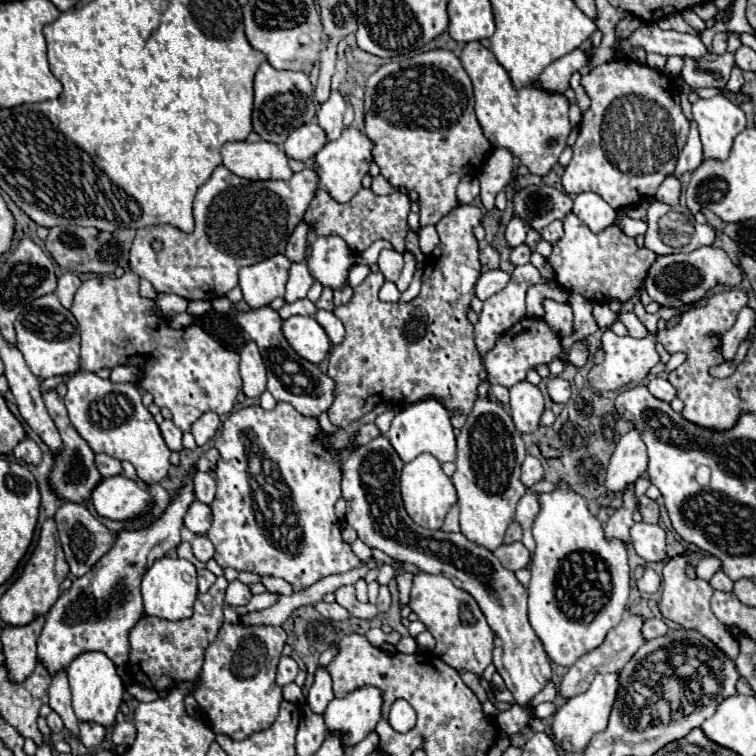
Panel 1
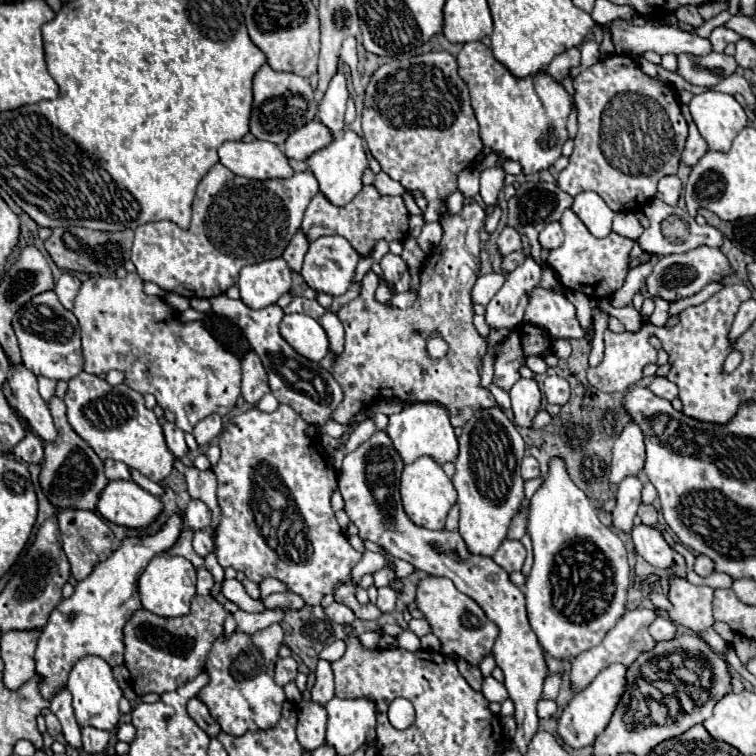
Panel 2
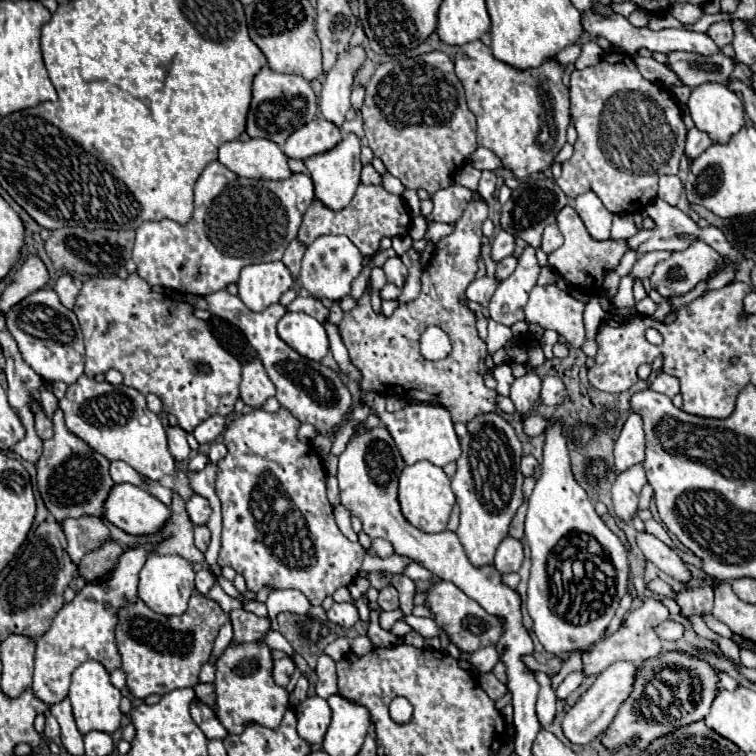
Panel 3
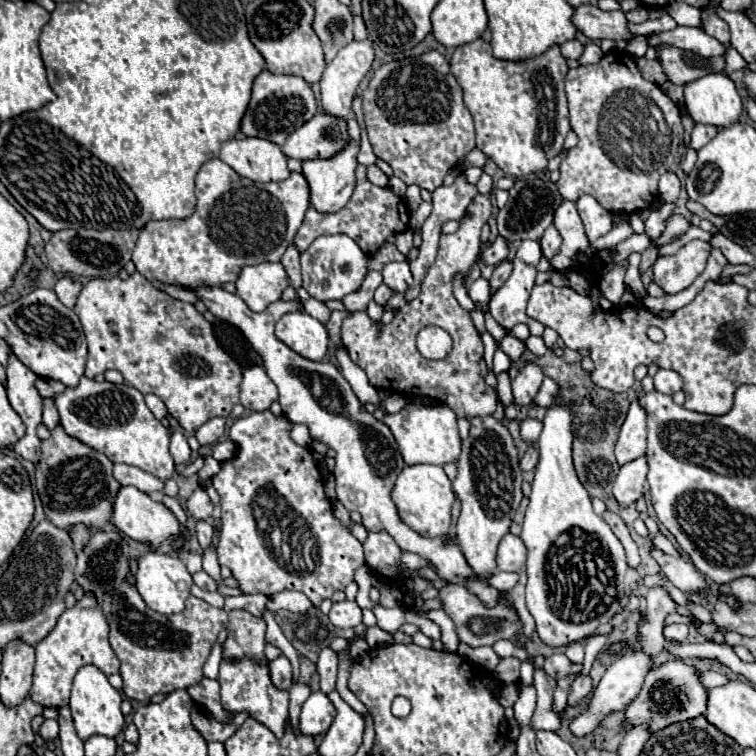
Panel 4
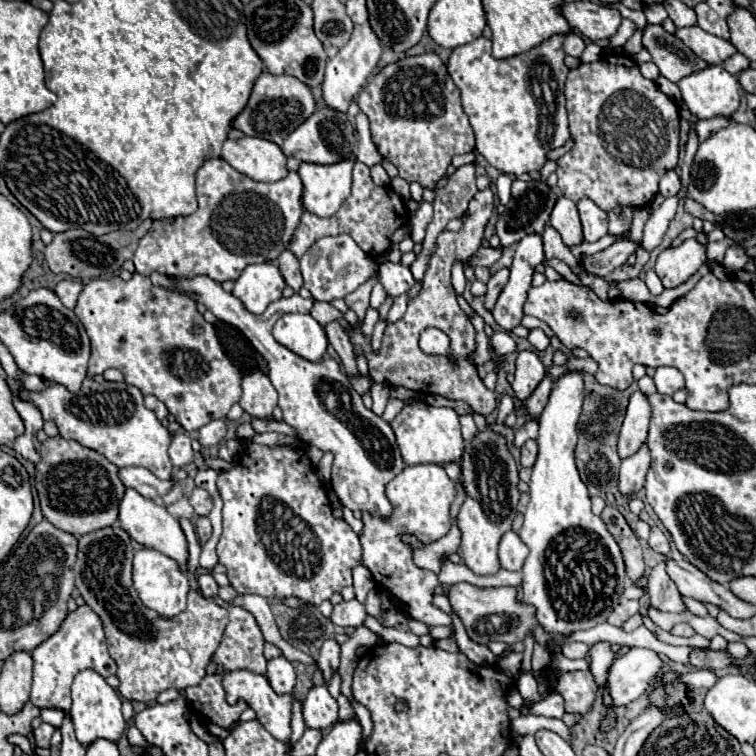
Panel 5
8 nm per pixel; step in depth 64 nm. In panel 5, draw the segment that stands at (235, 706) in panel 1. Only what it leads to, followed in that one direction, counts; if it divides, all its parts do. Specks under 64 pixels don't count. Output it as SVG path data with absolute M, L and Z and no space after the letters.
M234 670L234 672L224 672L222 676L222 686L226 692L226 702L228 704L238 704L244 700L254 712L258 722L276 738L276 740L288 740L290 738L290 708L292 708L292 696L286 694L276 694L266 680L264 674L256 674L250 670Z

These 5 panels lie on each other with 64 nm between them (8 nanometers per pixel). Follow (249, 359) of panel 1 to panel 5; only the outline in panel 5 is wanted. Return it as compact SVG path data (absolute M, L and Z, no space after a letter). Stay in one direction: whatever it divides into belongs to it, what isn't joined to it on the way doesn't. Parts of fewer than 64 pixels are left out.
M250 372L242 380L240 406L254 418L272 418L272 410L278 402L278 392L270 384L264 372Z

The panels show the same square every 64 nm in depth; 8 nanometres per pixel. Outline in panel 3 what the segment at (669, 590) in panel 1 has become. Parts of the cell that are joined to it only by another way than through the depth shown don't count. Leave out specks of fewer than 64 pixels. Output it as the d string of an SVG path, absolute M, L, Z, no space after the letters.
M688 588L680 590L676 594L676 604L680 606L680 616L692 618L692 616L706 616L712 612L712 600L714 592L712 588Z

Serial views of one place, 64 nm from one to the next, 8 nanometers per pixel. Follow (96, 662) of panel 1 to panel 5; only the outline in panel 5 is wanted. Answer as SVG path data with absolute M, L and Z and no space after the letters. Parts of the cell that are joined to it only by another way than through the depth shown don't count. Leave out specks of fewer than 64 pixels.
M94 670L78 672L78 676L74 678L74 684L72 684L70 718L74 722L76 738L80 740L80 744L88 746L96 738L106 738L106 740L116 742L126 730L126 722L120 712L120 706L122 706L122 700L118 696L118 692L112 686L108 686L108 682L102 676L98 676L98 672L94 672Z

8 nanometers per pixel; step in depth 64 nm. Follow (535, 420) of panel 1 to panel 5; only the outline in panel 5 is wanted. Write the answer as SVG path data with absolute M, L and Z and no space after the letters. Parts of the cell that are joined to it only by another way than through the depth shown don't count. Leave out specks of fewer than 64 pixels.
M518 352L516 358L516 378L512 382L512 390L514 396L518 400L528 400L534 392L534 388L542 382L542 378L546 376L546 368L542 366L542 362L538 360L538 356L534 352Z

